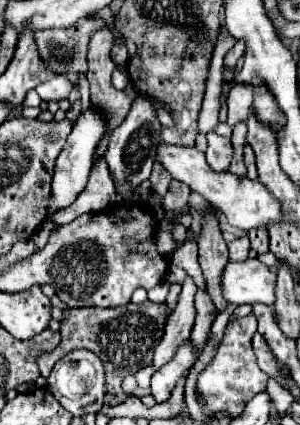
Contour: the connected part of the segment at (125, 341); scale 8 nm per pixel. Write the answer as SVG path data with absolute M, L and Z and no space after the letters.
M128 303L122 307L102 309L102 307L82 307L82 309L64 309L60 321L60 343L56 349L46 351L38 357L36 365L40 367L40 373L44 377L50 375L50 367L56 363L56 359L62 359L66 353L74 349L88 349L96 353L104 363L106 373L106 403L120 403L126 399L126 395L120 389L120 383L126 375L138 373L142 367L152 365L152 355L156 349L156 343L160 343L160 335L164 335L164 325L168 317L168 305L166 303Z

